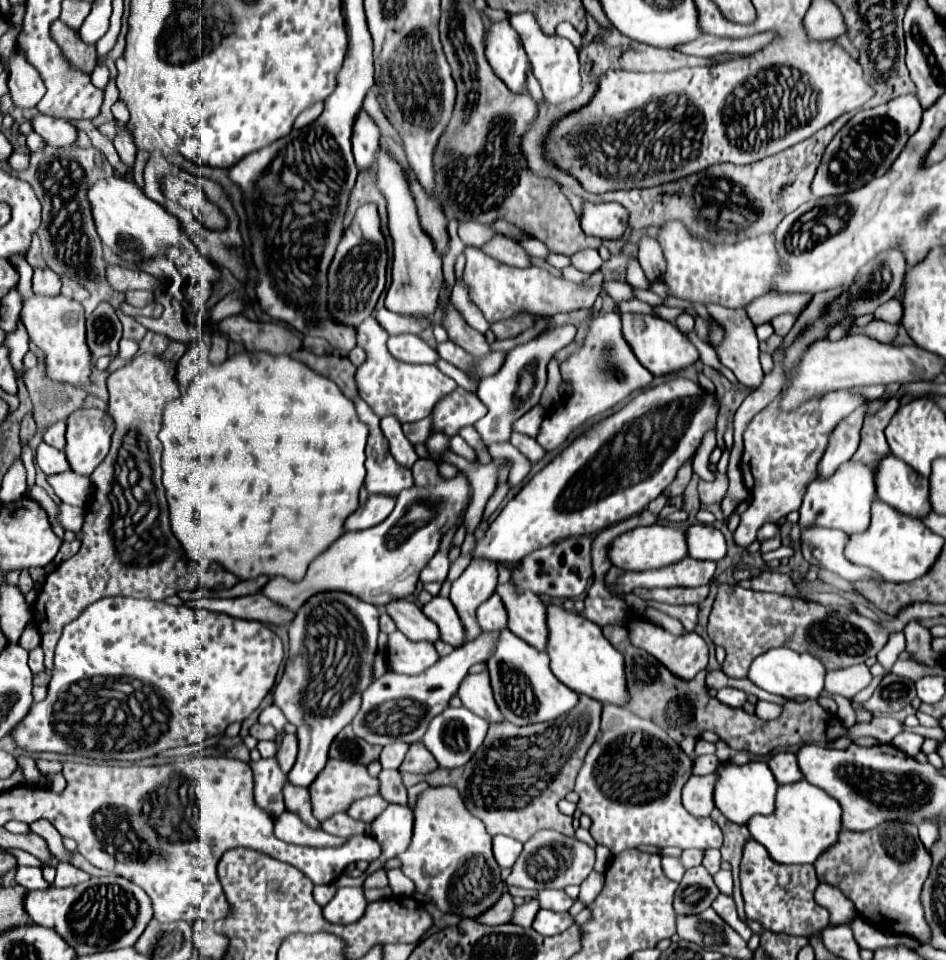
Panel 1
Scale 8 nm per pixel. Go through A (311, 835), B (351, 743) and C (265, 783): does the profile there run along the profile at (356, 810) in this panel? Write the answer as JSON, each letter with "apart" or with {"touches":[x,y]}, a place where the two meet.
{"A":"apart","B":"apart","C":"apart"}

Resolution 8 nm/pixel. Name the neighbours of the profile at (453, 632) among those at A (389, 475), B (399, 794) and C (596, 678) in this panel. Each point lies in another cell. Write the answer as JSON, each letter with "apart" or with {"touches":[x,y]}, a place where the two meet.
{"A":"apart","B":"apart","C":"apart"}

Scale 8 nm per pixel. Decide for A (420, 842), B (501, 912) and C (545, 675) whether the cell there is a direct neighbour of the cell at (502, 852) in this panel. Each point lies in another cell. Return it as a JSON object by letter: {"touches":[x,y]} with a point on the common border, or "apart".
{"A":{"touches":[493,854]},"B":"apart","C":"apart"}

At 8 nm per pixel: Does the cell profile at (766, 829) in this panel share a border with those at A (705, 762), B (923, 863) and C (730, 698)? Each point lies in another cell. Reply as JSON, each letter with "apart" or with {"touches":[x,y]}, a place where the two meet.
{"A":"apart","B":{"touches":[830,847]},"C":"apart"}

